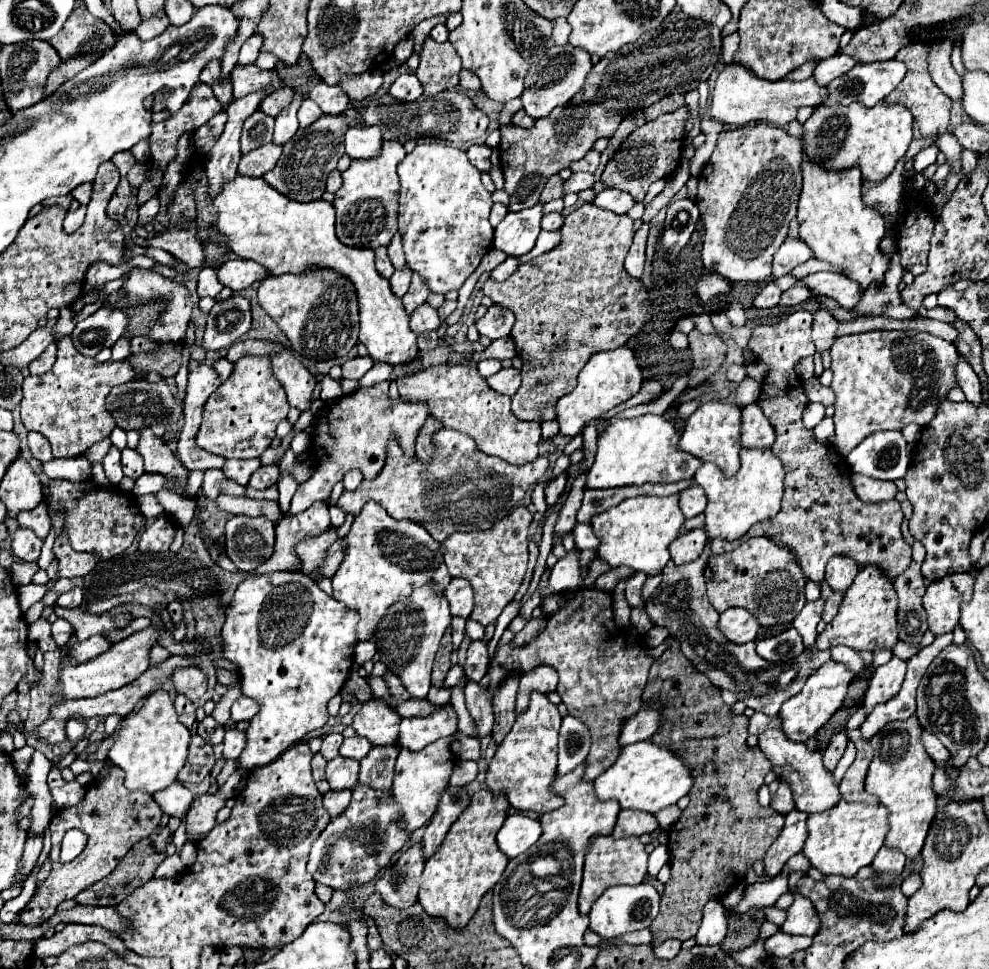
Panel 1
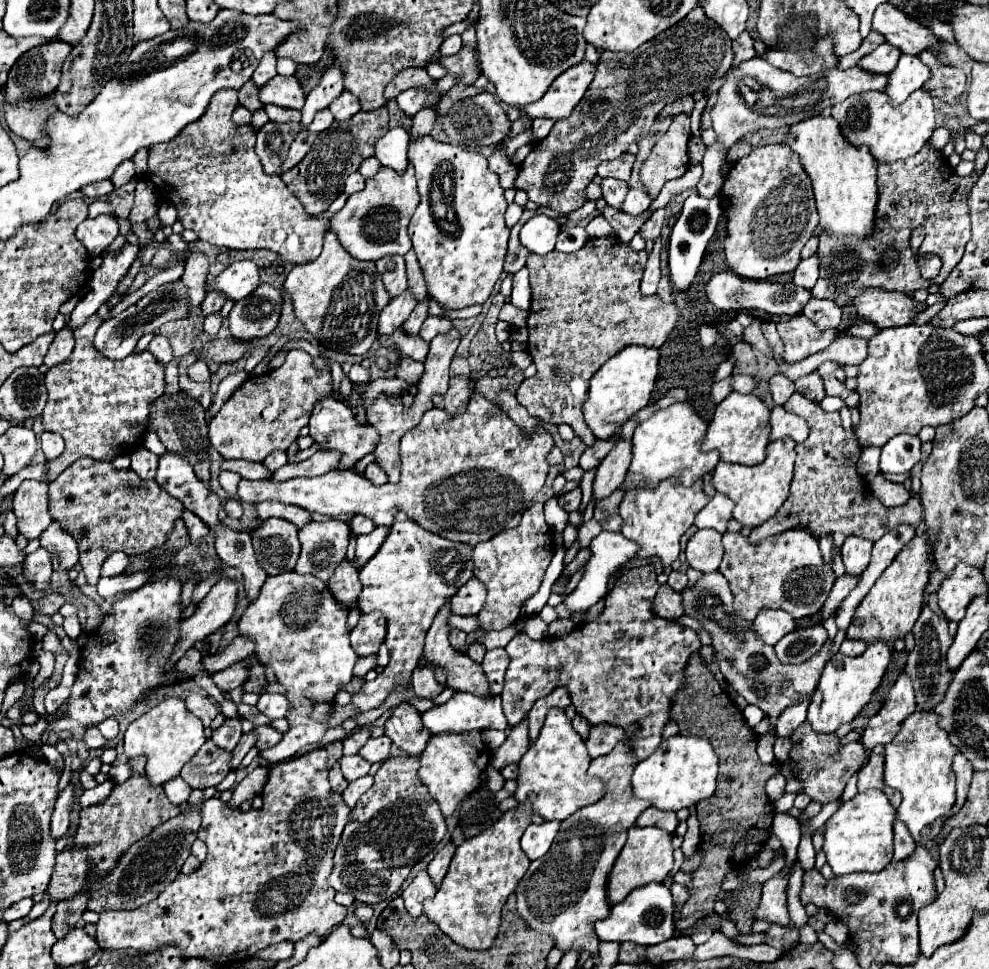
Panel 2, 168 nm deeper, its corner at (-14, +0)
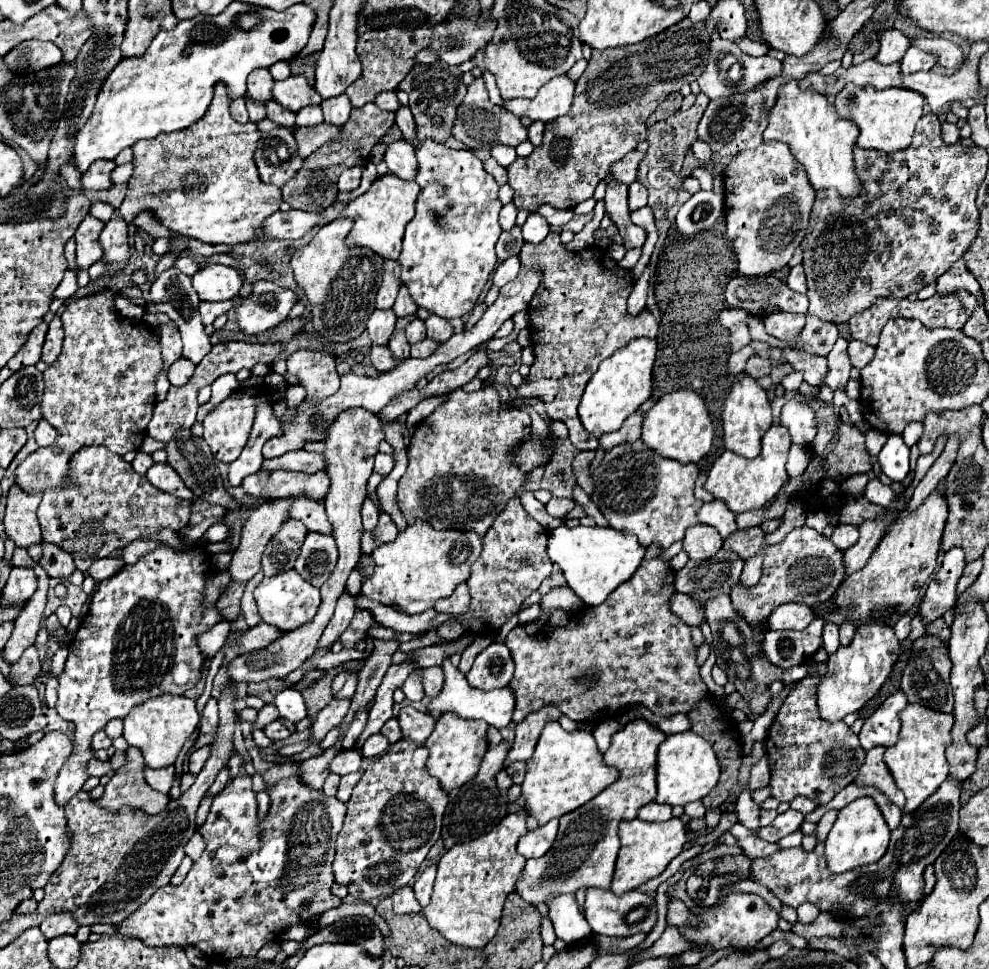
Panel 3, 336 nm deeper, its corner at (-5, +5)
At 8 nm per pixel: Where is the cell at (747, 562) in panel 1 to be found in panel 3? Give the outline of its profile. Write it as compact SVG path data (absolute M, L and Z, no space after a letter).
M761 527L739 529L731 533L731 537L723 539L723 549L733 551L741 557L741 561L749 561L757 555L763 555L763 575L757 585L745 587L741 581L731 587L731 601L735 611L747 623L763 621L771 609L783 603L799 603L799 605L817 605L827 601L843 581L843 553L835 549L835 545L819 535L811 527L793 529L781 543L767 545L765 531Z

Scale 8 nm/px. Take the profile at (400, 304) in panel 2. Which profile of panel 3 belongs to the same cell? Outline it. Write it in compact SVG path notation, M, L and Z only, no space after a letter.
M375 309L367 321L367 333L375 345L387 345L393 329L395 329L395 313L393 309Z

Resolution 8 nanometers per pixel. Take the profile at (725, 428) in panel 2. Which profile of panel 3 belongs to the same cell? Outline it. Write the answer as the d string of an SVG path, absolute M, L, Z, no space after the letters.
M745 375L743 379L735 381L721 413L723 421L723 443L727 451L733 451L741 457L757 457L761 453L761 437L773 425L771 421L771 405L767 401L765 389L761 389L753 377Z

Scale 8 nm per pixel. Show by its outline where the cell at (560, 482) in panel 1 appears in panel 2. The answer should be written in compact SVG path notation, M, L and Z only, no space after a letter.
M574 488L572 492L560 496L558 502L560 502L560 506L562 506L566 512L576 512L576 510L580 508L580 502L582 502L582 492L580 492L580 488Z

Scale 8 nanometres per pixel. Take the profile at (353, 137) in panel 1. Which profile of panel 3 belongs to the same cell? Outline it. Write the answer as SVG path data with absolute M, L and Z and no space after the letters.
M395 139L387 145L387 151L383 155L383 161L387 163L389 171L397 175L399 179L415 179L415 151L409 141Z

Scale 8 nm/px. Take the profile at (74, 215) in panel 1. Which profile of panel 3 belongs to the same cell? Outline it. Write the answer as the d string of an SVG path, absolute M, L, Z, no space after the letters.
M87 215L77 231L75 231L75 241L77 241L77 265L79 269L87 269L95 261L101 259L103 249L99 247L99 233L103 231L103 223L91 215Z

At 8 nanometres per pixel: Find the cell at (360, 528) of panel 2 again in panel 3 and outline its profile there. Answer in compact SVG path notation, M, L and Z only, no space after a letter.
M365 499L363 509L361 509L361 517L363 517L363 527L367 531L371 531L377 525L377 519L379 519L379 507L371 499Z

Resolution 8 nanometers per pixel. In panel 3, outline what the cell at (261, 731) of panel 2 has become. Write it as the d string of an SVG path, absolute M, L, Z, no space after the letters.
M279 721L269 723L263 731L265 731L265 735L267 735L269 739L273 739L273 741L281 741L281 739L287 739L287 737L291 735L291 731L287 729L287 725L285 725L285 723L279 723Z

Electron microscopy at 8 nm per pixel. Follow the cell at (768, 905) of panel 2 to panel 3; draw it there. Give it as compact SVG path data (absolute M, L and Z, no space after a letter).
M729 893L719 909L711 909L703 915L705 927L703 929L681 929L685 939L689 939L693 945L709 947L711 951L717 951L721 947L735 945L737 949L751 947L765 935L769 935L773 929L777 929L779 915L777 911L767 905L767 901L753 893Z

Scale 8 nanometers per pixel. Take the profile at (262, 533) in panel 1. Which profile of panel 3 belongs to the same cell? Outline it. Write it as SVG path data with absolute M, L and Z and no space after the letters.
M287 519L281 525L279 533L275 533L275 537L269 541L261 557L265 577L293 569L293 563L299 555L301 543L307 537L307 533L309 531L305 529L305 525L297 519Z

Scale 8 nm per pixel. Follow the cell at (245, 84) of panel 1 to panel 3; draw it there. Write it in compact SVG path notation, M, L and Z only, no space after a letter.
M291 75L283 81L275 81L273 85L273 99L287 107L289 111L299 111L305 105L321 103L317 91L307 83L303 75Z

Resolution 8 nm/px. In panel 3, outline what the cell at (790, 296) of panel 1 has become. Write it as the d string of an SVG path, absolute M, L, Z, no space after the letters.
M807 313L807 323L803 327L803 333L801 333L801 339L797 345L805 347L807 353L827 355L837 339L839 339L839 333L837 333L835 323L819 321L817 317L811 317Z

